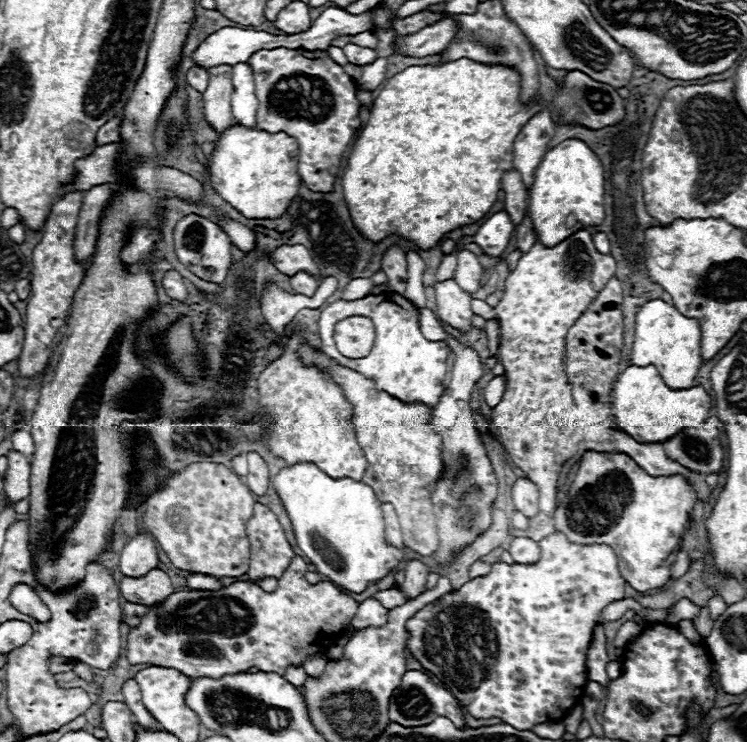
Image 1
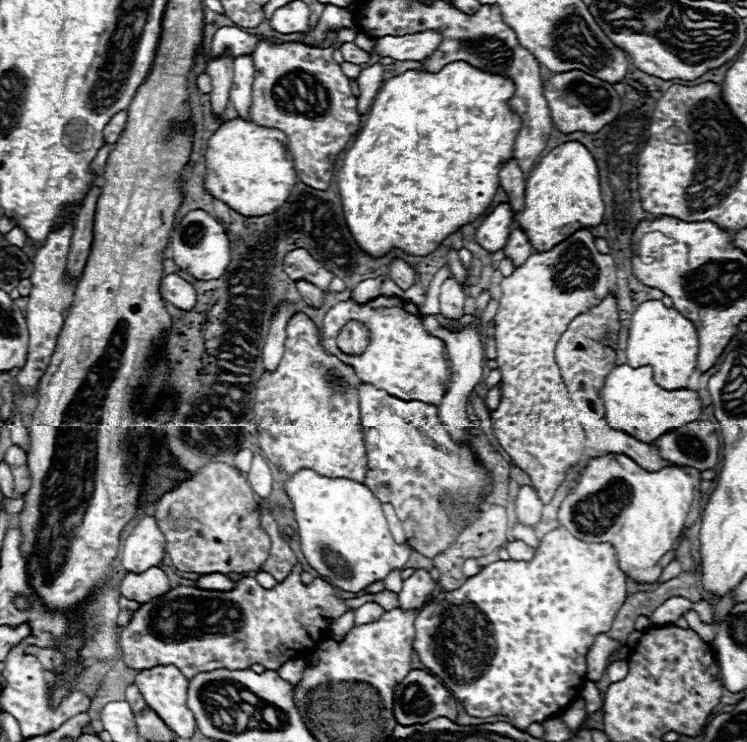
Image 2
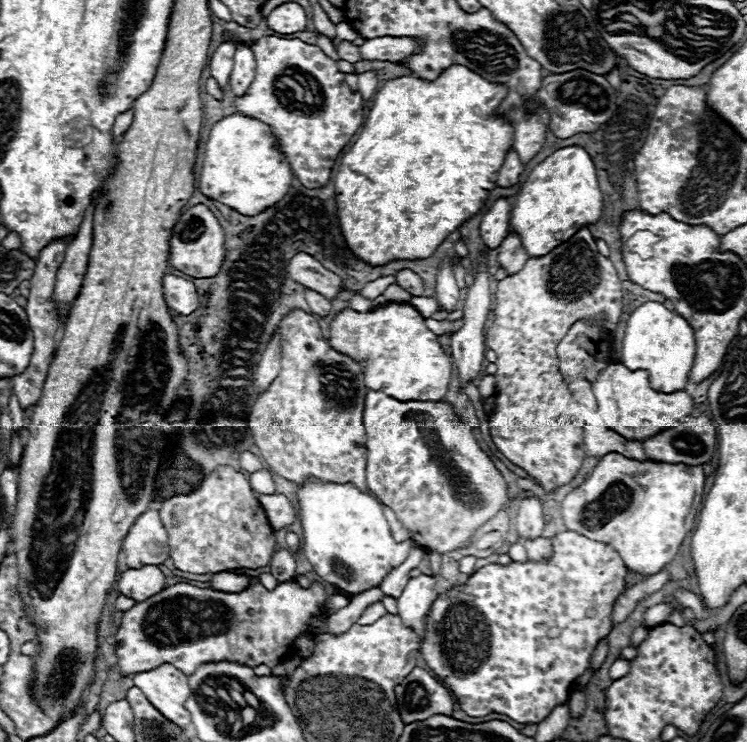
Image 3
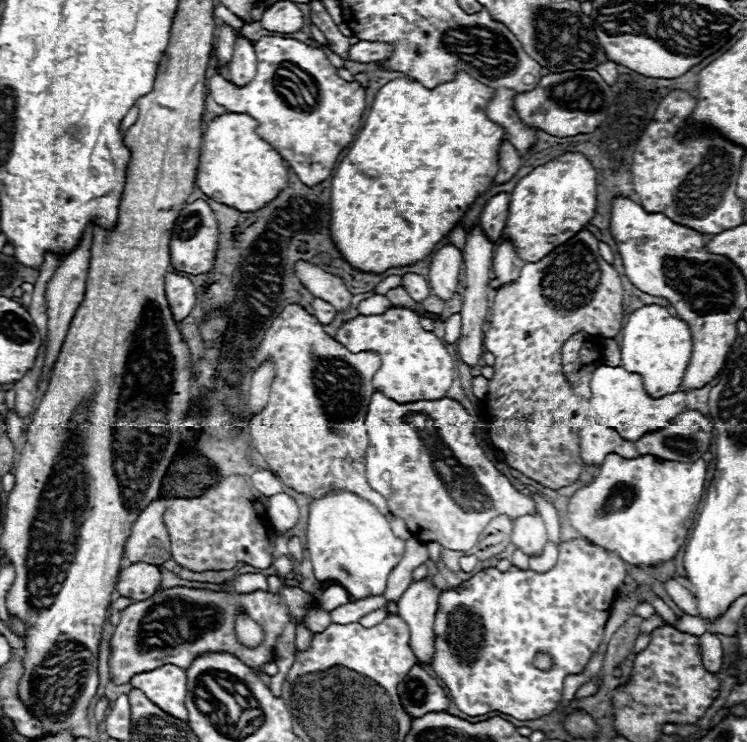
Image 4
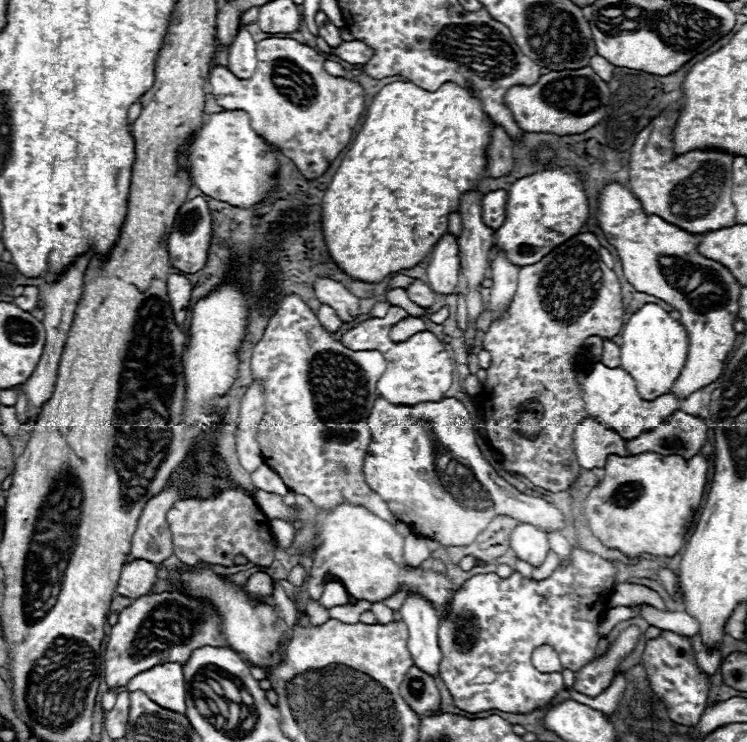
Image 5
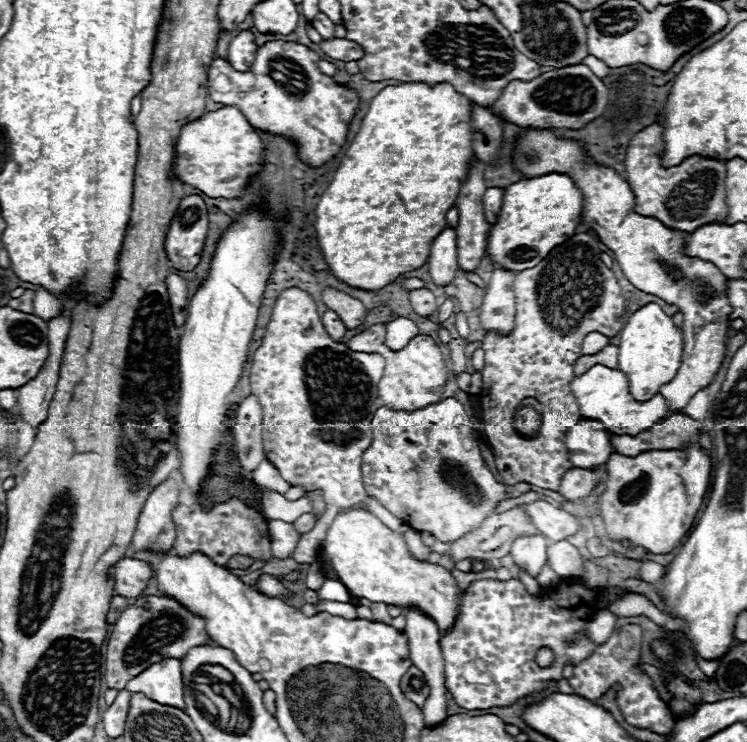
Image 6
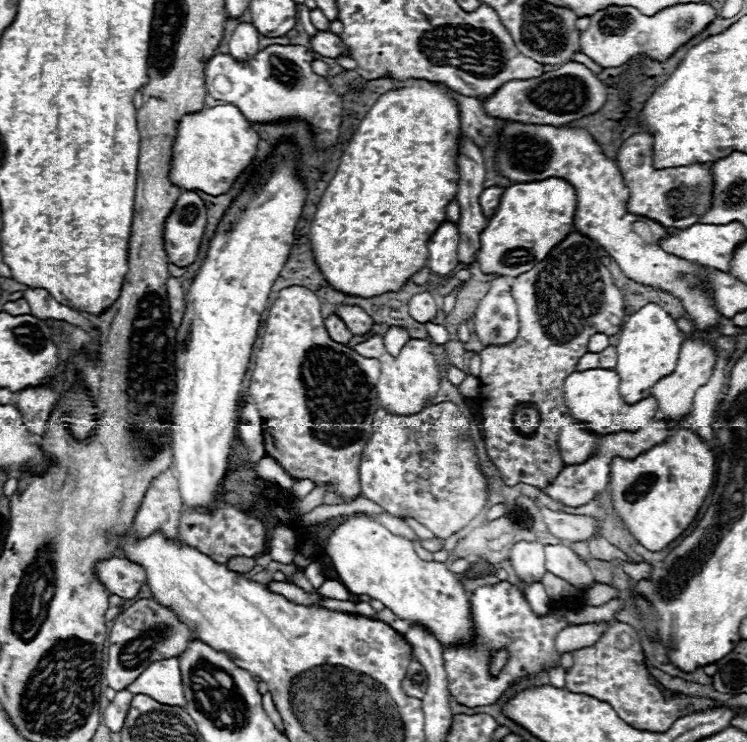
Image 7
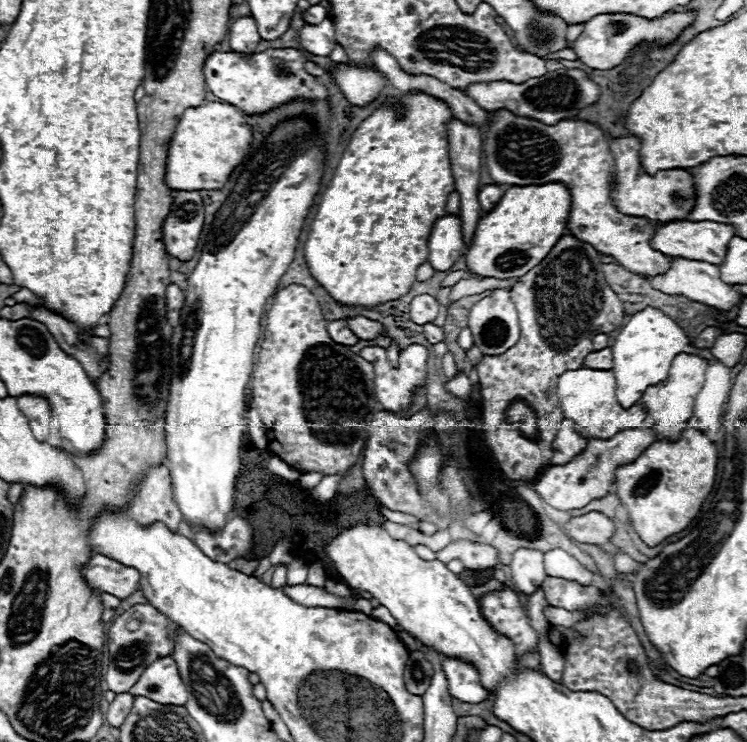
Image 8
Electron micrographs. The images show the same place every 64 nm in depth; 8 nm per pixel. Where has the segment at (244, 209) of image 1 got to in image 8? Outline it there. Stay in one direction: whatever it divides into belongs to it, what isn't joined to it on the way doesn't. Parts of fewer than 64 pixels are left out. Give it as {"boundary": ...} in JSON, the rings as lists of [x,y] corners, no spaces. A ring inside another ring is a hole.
{"boundary":[[[206,102],[196,108],[186,108],[178,120],[174,136],[168,146],[166,158],[166,186],[174,190],[218,190],[222,188],[232,174],[232,170],[244,160],[250,150],[252,142],[252,128],[246,124],[242,112],[226,102]]]}

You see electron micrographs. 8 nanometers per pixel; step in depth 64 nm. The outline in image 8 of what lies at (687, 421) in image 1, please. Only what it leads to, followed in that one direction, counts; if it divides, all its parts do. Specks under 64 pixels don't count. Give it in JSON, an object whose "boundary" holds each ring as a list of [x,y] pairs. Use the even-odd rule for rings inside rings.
{"boundary":[[[578,368],[578,370],[566,370],[558,378],[558,402],[564,414],[564,422],[574,428],[580,436],[588,440],[606,440],[614,434],[628,430],[628,428],[640,428],[646,420],[646,412],[642,406],[622,408],[616,402],[616,378],[612,370],[594,370],[594,368]]]}

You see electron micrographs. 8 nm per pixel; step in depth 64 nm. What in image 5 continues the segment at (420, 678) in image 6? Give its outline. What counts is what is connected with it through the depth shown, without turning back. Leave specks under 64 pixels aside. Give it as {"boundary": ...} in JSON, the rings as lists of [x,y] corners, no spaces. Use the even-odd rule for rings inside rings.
{"boundary":[[[412,666],[406,678],[402,680],[400,694],[410,704],[410,708],[420,716],[440,704],[440,692],[434,680],[416,666]]]}

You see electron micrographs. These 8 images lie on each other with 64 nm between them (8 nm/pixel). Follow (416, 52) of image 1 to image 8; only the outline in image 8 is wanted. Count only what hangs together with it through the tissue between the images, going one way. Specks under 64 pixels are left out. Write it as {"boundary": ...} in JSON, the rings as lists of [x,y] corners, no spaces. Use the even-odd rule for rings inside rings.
{"boundary":[[[326,18],[324,22],[320,22],[318,26],[314,24],[302,24],[300,28],[300,46],[316,56],[330,56],[330,52],[334,50],[334,26],[332,20]]]}

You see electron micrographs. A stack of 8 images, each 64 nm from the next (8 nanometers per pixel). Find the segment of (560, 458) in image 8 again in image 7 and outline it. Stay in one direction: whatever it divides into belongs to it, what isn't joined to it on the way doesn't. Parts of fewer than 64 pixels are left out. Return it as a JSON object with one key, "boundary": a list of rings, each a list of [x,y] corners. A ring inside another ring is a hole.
{"boundary":[[[578,426],[564,428],[558,436],[558,448],[562,454],[562,462],[566,462],[566,464],[584,462],[596,450],[598,440],[600,440],[600,436],[584,430],[584,428],[578,428]]]}

